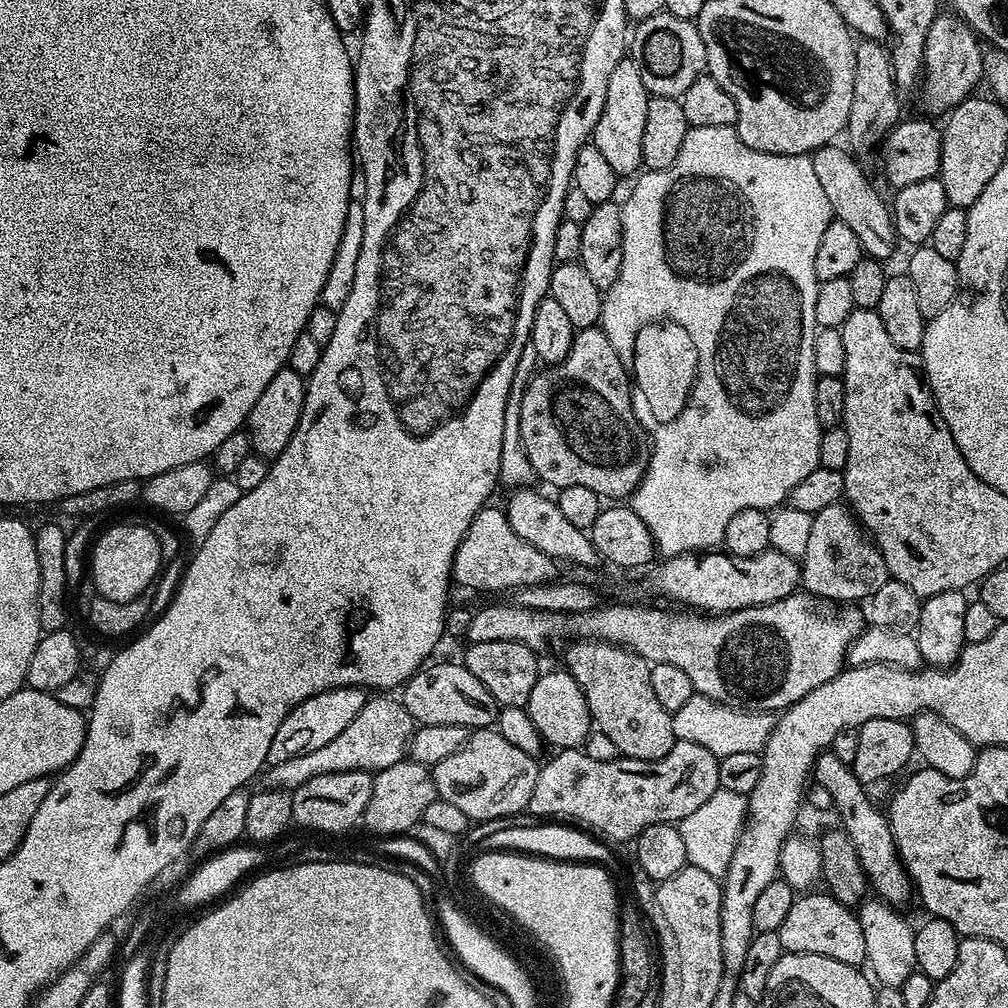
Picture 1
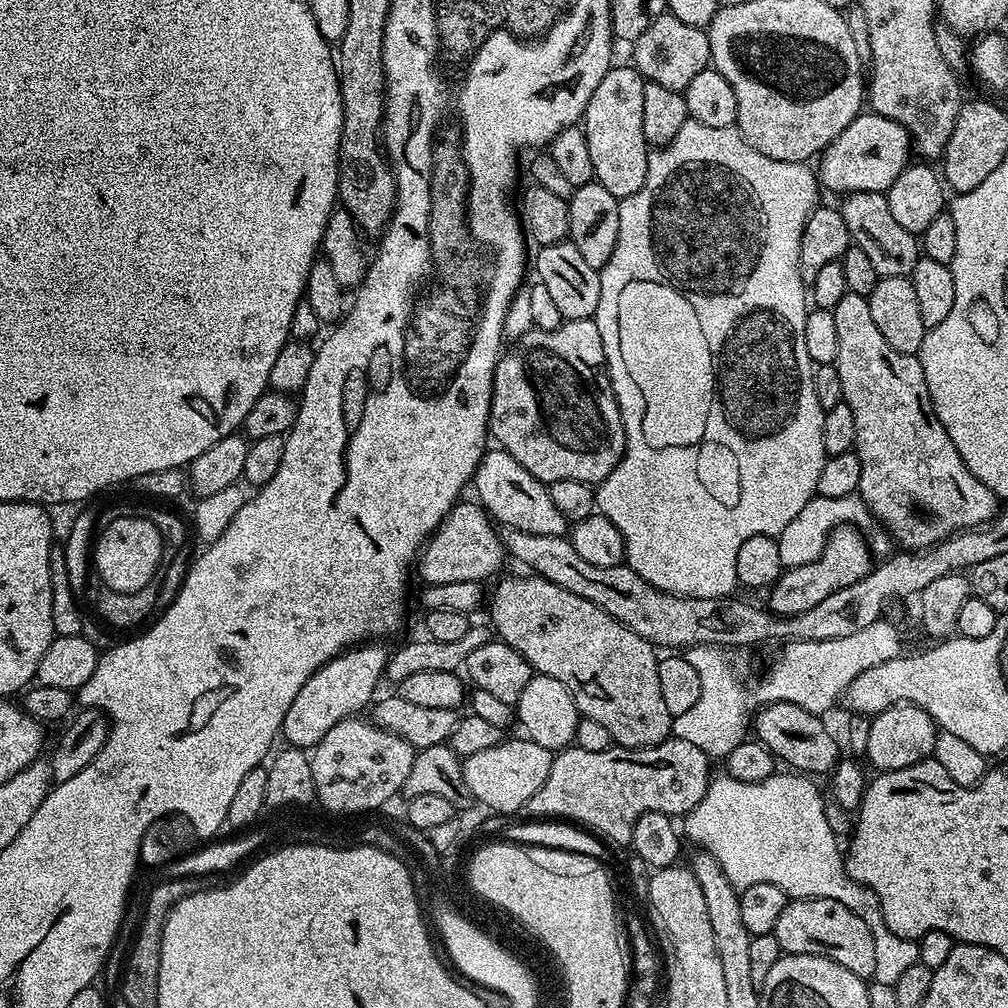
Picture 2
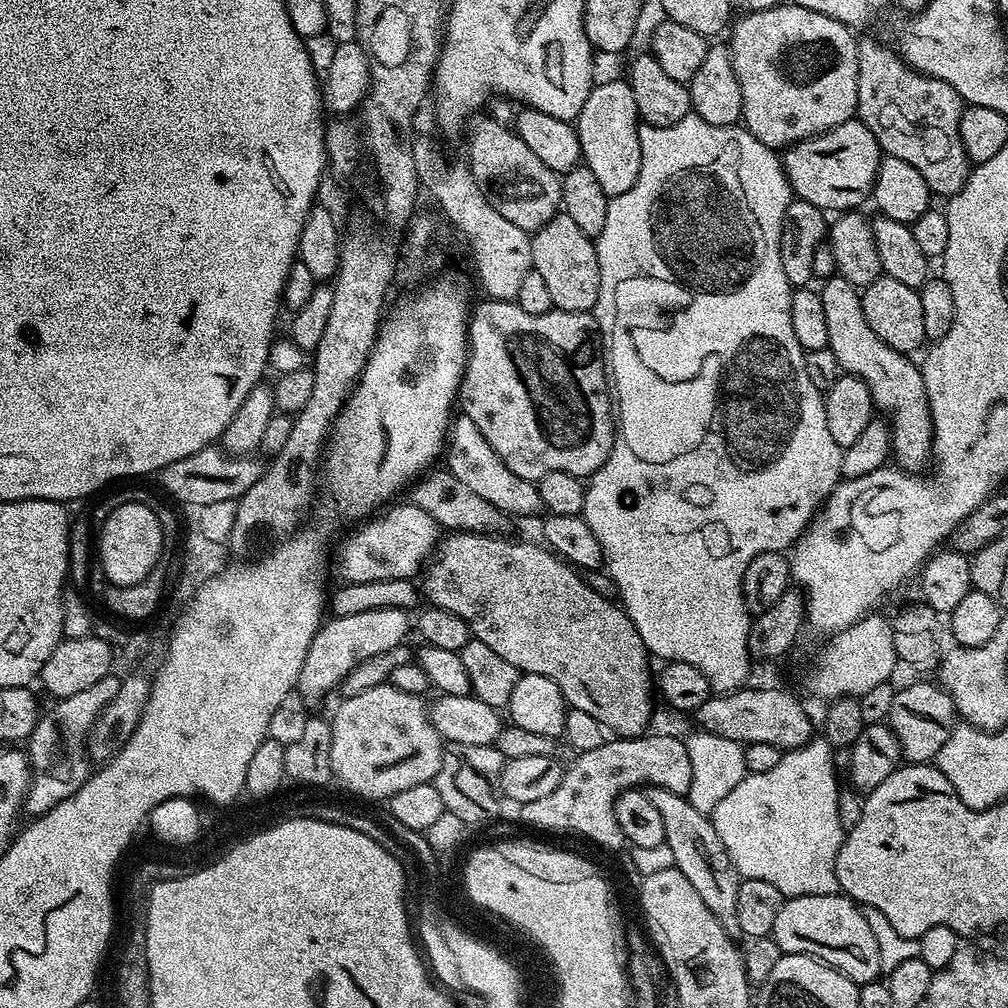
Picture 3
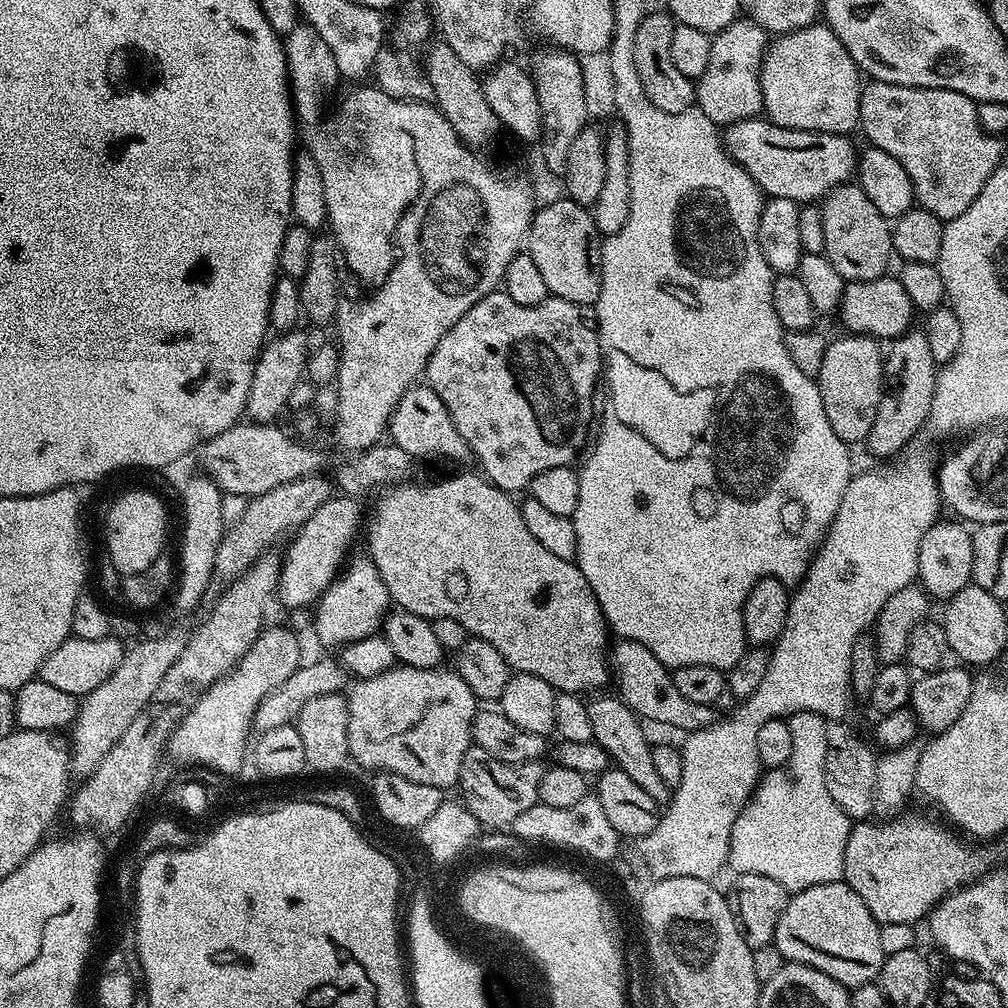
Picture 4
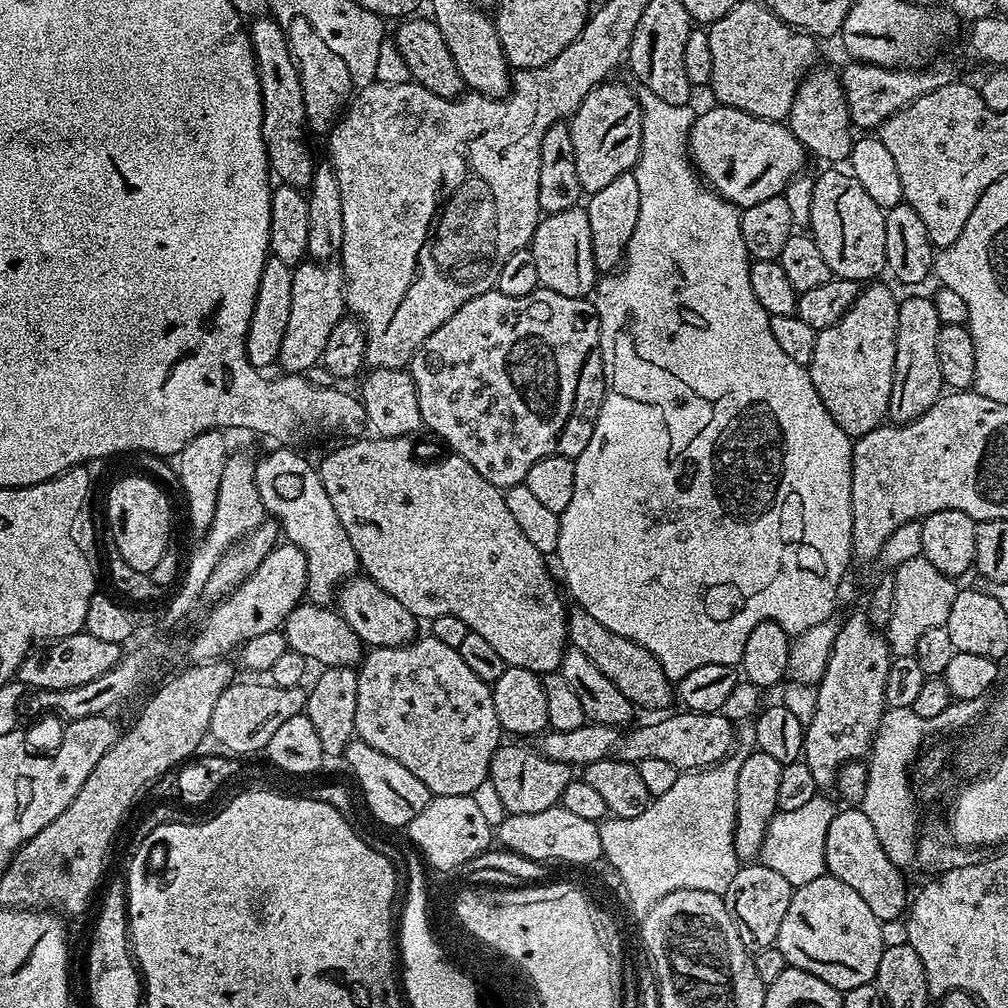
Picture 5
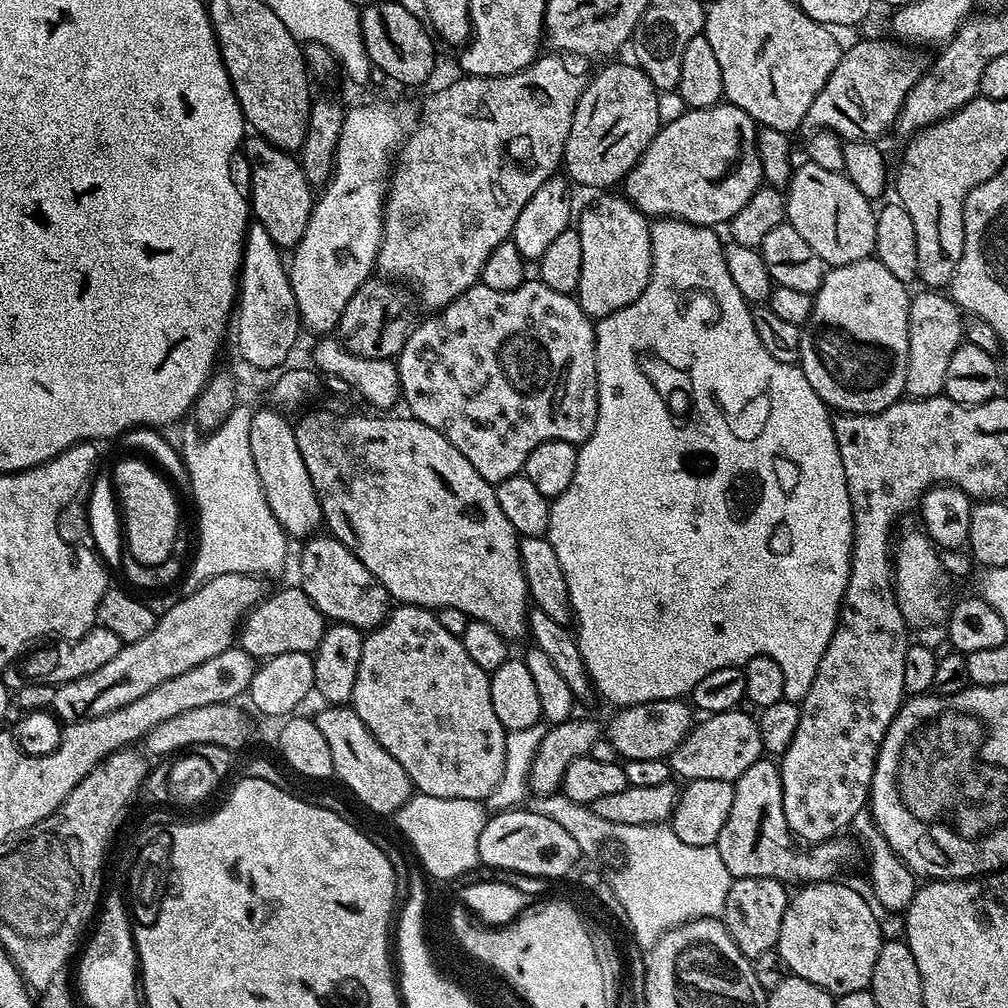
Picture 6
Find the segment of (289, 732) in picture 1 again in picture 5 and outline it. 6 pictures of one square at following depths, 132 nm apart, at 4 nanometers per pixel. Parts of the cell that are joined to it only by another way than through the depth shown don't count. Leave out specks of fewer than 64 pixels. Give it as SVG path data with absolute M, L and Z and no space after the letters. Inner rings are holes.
M276 446L273 449L255 461L260 501L265 513L278 521L283 539L306 554L307 599L314 604L331 605L340 585L357 575L360 559L354 554L346 526L338 522L338 514L330 503L330 494L326 494L326 486L322 486L317 465L299 456L295 447Z

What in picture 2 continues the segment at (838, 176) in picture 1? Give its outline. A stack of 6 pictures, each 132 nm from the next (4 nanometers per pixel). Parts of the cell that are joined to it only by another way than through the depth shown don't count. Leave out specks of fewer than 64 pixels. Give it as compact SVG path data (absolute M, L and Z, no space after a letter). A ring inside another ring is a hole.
M850 192L839 201L838 207L846 222L846 230L852 236L852 244L870 257L877 277L911 277L914 266L920 261L922 249L917 237L904 229L890 214L890 202L883 192Z

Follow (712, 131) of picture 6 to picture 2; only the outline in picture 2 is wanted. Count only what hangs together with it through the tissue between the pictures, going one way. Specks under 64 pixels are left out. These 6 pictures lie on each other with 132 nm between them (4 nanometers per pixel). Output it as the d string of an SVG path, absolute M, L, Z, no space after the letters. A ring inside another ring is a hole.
M871 110L861 111L860 115L830 142L830 146L825 148L818 157L818 180L825 189L839 194L850 192L883 192L887 193L890 186L894 186L894 178L902 174L904 168L907 168L914 156L914 145L912 137L898 122L894 122L885 116L879 116L877 112Z

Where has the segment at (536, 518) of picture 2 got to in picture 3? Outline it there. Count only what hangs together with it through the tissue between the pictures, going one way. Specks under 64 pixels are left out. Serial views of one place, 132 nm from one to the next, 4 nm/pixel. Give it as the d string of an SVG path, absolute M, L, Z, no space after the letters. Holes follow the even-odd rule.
M460 414L453 419L446 437L446 460L447 456L447 471L452 472L454 478L463 482L469 490L474 490L474 494L486 498L490 506L498 506L498 510L508 513L512 518L532 516L536 511L541 511L536 484L526 478L518 478L518 474L514 474L514 470L510 470L510 466L506 466L506 462L502 462L498 454L494 454L490 442L482 438L478 426L474 426L468 416Z

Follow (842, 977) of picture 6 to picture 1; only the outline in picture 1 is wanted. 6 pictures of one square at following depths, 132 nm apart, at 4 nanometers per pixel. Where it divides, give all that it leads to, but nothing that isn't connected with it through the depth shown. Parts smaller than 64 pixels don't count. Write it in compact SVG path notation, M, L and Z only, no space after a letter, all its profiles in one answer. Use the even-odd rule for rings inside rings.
M812 894L797 895L794 906L790 906L790 914L786 914L786 922L782 922L779 934L784 951L822 954L838 962L863 965L866 961L866 934L862 934L859 915L833 896L808 895Z

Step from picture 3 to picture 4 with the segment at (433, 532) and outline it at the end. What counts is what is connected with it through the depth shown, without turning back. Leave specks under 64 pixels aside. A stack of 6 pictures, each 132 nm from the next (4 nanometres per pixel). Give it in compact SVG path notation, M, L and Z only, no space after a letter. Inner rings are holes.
M347 494L333 495L331 500L322 502L322 506L318 506L318 510L314 510L314 514L310 514L310 518L303 526L297 528L291 537L292 545L285 551L282 556L280 565L280 586L278 589L278 600L285 604L285 609L307 608L315 605L320 595L331 586L333 580L340 574L342 565L345 563L348 547L356 540L356 535L361 535L362 520L360 524L360 503L359 499L353 498Z

